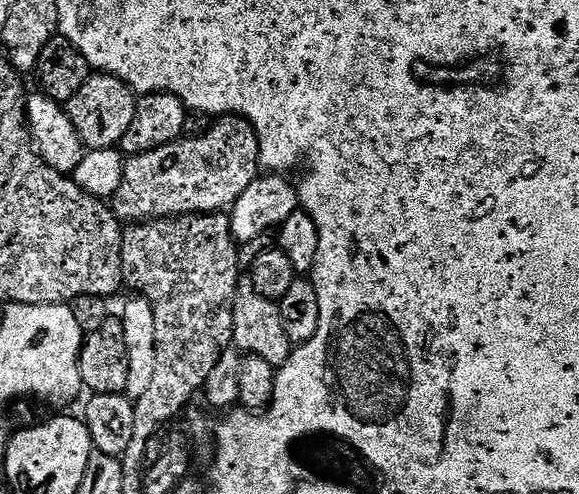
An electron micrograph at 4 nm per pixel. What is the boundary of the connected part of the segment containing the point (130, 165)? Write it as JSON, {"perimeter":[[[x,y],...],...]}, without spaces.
{"perimeter":[[[244,115],[222,116],[210,124],[213,125],[202,136],[185,134],[180,140],[172,140],[170,144],[128,157],[121,189],[115,197],[115,211],[122,221],[144,222],[150,218],[208,214],[232,209],[240,195],[247,190],[247,186],[259,177],[257,168],[261,164],[261,142],[256,129]]]}

